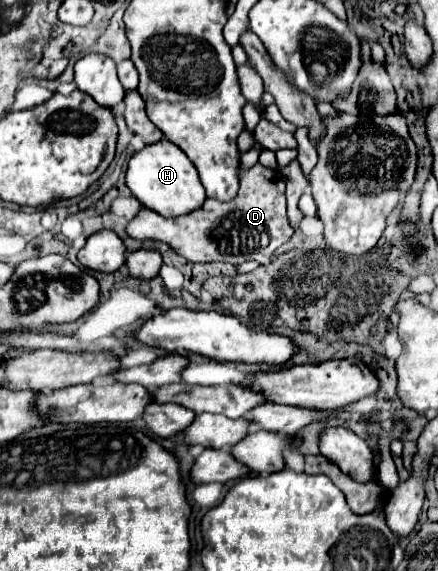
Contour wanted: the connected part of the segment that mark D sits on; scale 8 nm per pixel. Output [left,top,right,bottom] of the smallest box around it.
[127,163,293,265]

